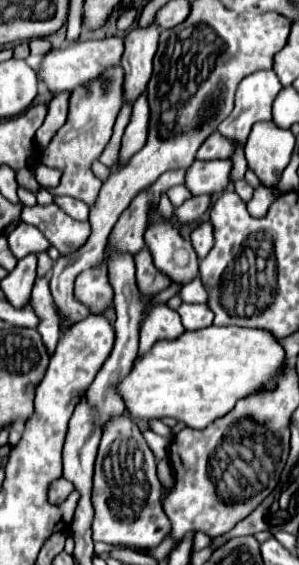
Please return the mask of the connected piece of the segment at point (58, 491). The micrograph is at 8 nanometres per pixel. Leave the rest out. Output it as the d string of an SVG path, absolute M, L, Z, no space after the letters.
M61 478L59 482L55 482L55 486L51 486L51 502L55 502L57 496L65 496L65 492L73 492L73 488L65 478Z

